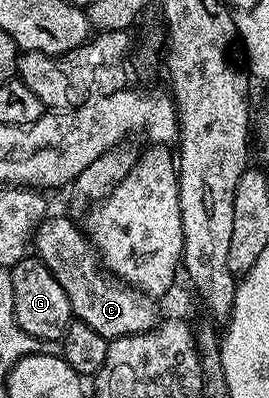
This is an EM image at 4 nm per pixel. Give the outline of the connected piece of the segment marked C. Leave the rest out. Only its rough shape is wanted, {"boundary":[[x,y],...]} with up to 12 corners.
{"boundary":[[65,216],[33,251],[72,316],[108,341],[160,322],[156,300],[114,278]]}

